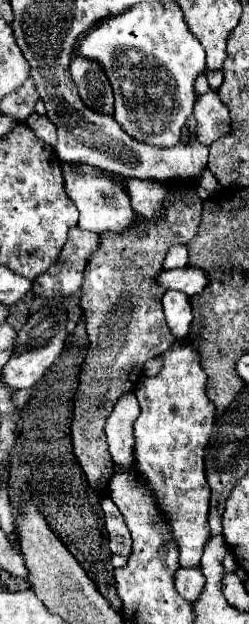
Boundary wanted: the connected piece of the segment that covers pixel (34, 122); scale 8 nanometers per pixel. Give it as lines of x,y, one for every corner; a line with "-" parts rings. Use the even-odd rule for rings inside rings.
32,112
32,116
26,120
26,124
34,130
34,134
38,138
48,142
50,146
56,144
56,126
46,116
38,116
36,112

